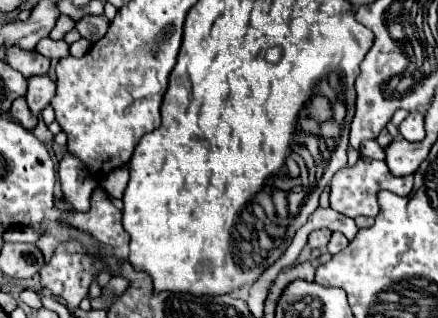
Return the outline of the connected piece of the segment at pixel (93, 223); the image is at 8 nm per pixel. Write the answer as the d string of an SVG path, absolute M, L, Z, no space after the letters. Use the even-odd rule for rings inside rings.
M95 191L91 197L91 209L87 213L69 213L63 199L55 199L55 207L61 211L61 219L85 233L91 233L97 241L109 247L129 243L129 235L121 223L121 211L109 201L105 191Z

